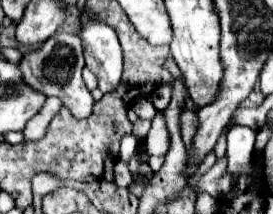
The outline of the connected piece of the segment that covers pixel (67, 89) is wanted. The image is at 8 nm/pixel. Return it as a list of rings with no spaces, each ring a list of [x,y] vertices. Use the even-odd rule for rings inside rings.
[[[57,33],[55,37],[47,39],[43,43],[41,49],[23,55],[19,69],[23,73],[25,83],[29,83],[29,87],[45,93],[45,95],[53,95],[59,97],[63,101],[63,105],[71,111],[71,115],[75,115],[77,119],[87,119],[93,111],[93,97],[89,93],[89,89],[85,87],[83,79],[81,79],[81,69],[85,67],[85,59],[83,59],[83,49],[81,49],[81,39],[77,35],[69,35],[69,33]]]

